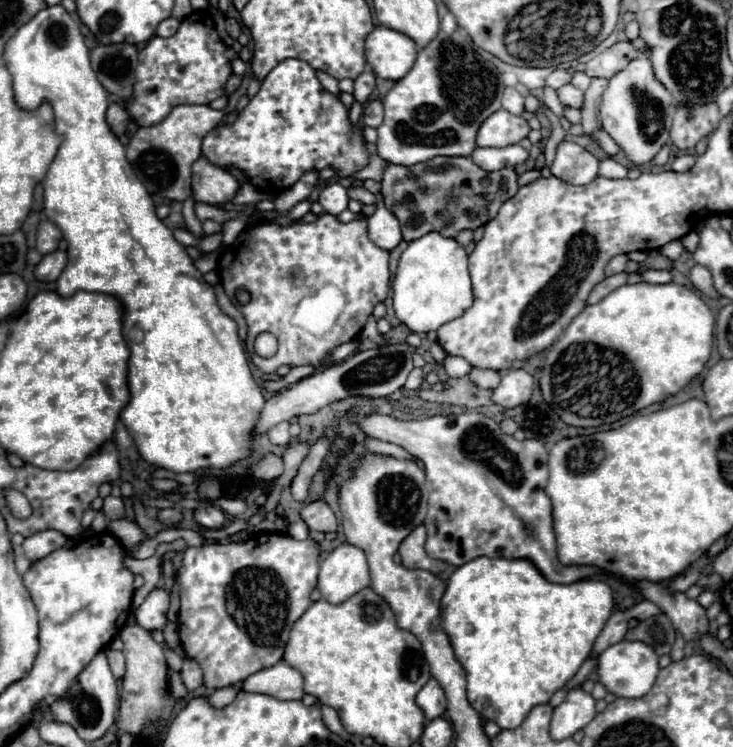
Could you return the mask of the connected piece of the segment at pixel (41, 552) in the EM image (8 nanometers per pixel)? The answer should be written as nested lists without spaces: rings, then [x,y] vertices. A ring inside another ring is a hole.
[[[43,530],[43,532],[37,532],[37,534],[29,536],[29,538],[25,538],[23,550],[25,550],[25,556],[29,560],[41,560],[49,552],[61,548],[65,542],[67,542],[65,534],[61,534],[57,530]]]

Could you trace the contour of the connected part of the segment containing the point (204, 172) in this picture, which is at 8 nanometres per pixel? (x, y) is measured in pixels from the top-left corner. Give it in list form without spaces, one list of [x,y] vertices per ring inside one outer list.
[[[201,156],[193,164],[193,198],[195,202],[205,204],[225,204],[235,198],[239,192],[239,182],[227,170],[211,164],[205,156]]]

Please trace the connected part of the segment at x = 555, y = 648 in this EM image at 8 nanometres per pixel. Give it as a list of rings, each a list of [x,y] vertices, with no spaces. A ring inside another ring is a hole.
[[[479,556],[451,574],[445,596],[441,598],[441,626],[453,644],[457,660],[467,672],[467,698],[485,720],[501,728],[517,728],[533,706],[547,704],[551,696],[577,674],[611,612],[613,590],[605,581],[555,584],[527,558],[507,560]]]

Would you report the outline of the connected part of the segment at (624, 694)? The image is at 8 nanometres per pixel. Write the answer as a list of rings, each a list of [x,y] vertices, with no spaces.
[[[623,640],[619,644],[609,646],[605,652],[601,652],[599,666],[597,666],[599,682],[607,688],[607,692],[611,692],[619,698],[641,698],[651,690],[651,686],[659,674],[657,660],[659,660],[657,654],[647,644]]]

